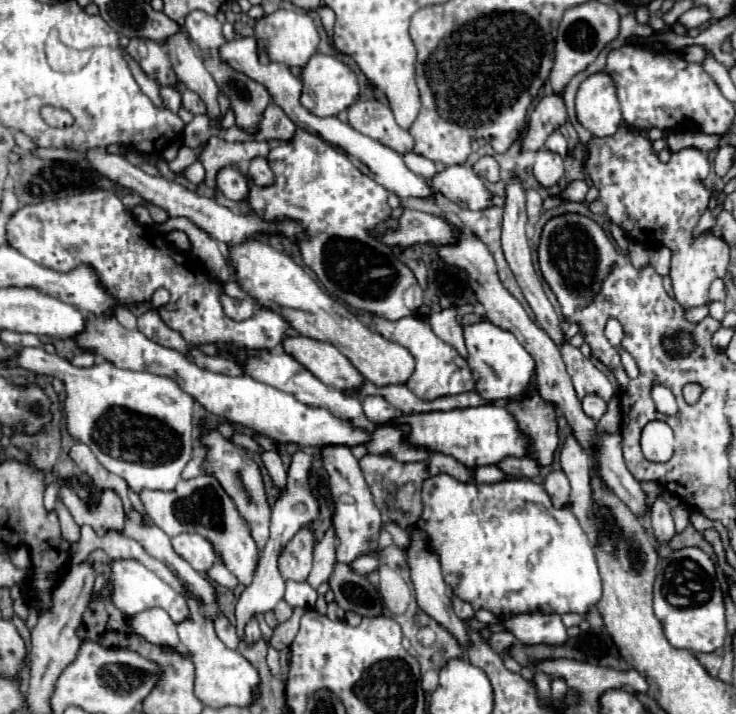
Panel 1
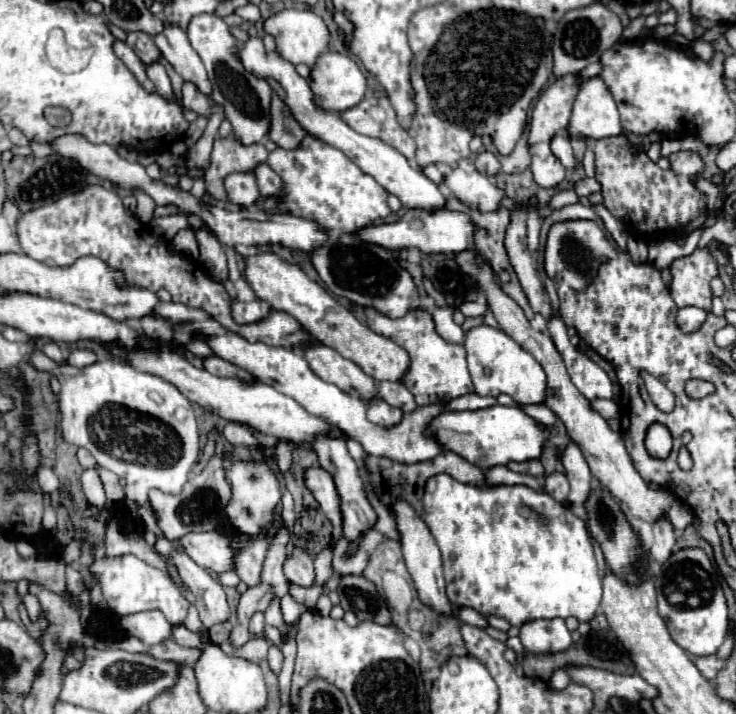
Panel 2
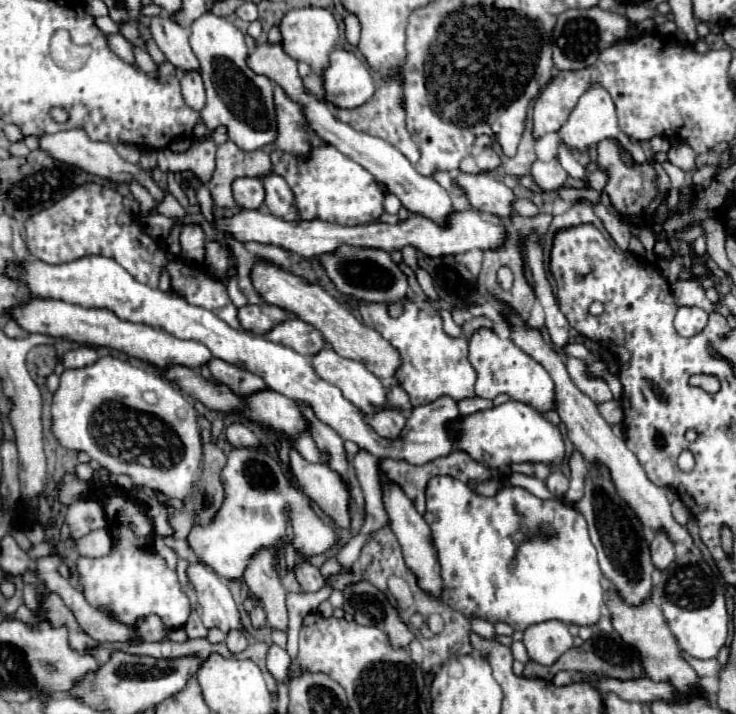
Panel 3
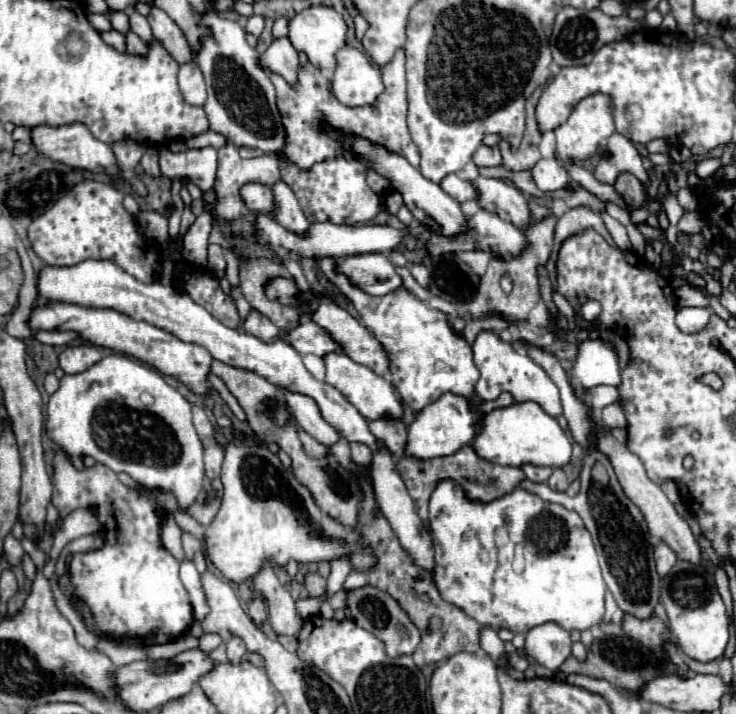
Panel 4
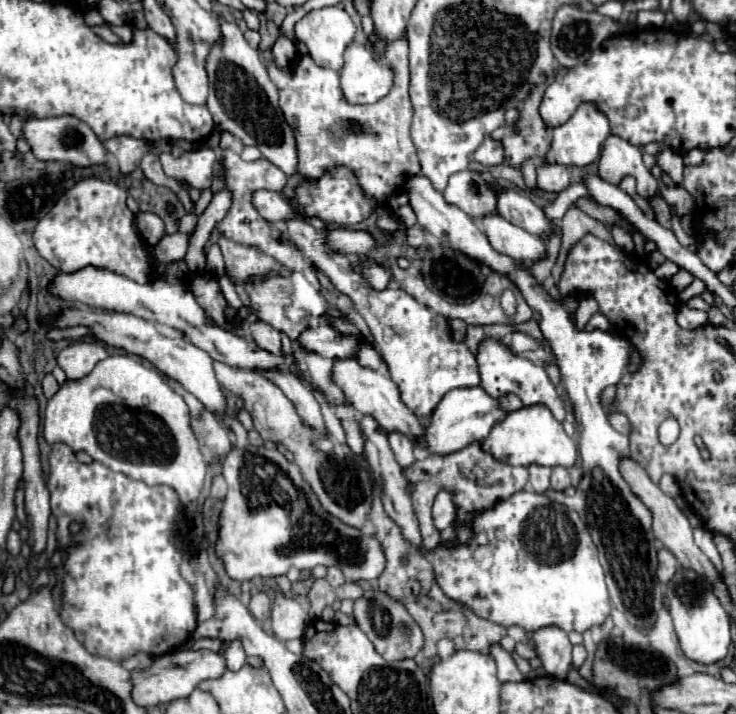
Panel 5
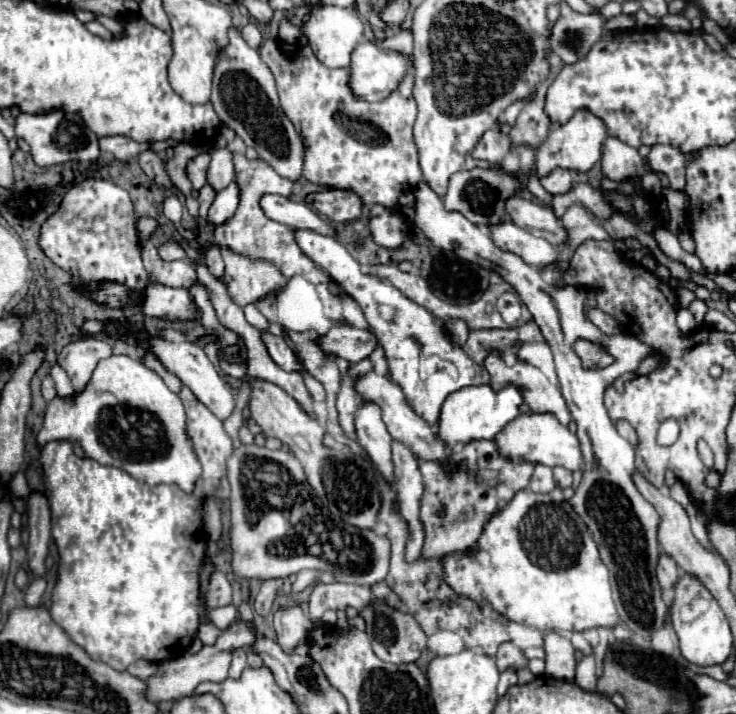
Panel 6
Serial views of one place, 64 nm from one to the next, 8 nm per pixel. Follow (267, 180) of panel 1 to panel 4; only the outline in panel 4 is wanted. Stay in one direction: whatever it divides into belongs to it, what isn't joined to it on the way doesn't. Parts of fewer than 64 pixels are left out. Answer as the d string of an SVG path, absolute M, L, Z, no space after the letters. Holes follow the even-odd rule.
M278 180L272 186L272 194L274 194L274 210L272 210L274 220L292 232L298 232L298 234L306 232L306 226L310 226L310 222L304 218L302 208L294 192L288 188L288 184Z

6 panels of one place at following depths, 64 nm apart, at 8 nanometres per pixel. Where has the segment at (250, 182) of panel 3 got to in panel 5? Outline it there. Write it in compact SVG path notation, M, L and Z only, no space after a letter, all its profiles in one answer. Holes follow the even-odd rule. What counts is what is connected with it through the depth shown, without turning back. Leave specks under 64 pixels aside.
M256 190L252 194L252 204L258 210L258 214L262 218L266 218L268 222L286 222L288 218L292 218L296 212L290 208L288 202L284 202L284 196L280 196L278 192L268 192L268 190Z

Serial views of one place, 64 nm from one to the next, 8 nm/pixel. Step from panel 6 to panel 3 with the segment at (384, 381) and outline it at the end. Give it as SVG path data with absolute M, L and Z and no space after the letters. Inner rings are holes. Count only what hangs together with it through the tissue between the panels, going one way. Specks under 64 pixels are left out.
M322 348L312 356L312 364L322 380L338 386L342 394L366 414L388 404L382 380L368 372L360 362L342 358L332 348Z

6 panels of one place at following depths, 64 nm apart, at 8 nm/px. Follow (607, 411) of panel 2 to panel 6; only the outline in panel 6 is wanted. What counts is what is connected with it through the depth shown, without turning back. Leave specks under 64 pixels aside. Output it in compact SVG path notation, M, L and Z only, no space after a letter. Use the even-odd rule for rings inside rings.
M618 420L618 422L614 422L614 426L616 426L616 430L620 432L620 436L624 436L632 446L636 446L636 430L626 422L626 420Z

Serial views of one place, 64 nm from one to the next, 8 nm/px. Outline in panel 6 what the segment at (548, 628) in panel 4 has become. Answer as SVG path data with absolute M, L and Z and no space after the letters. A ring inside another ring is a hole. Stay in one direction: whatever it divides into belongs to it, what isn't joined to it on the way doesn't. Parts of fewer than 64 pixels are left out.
M548 632L544 636L544 652L546 652L546 674L558 680L574 682L576 660L574 660L574 646L570 640L558 632Z

